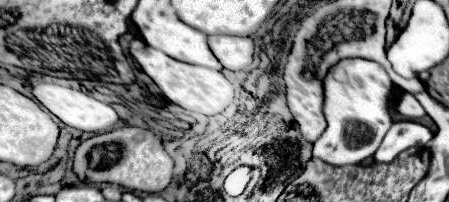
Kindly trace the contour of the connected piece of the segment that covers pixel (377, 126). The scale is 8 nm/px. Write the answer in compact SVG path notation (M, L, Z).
M346 58L332 66L324 78L324 116L328 120L328 128L322 138L314 142L314 158L334 166L362 164L364 160L370 160L392 126L388 112L392 86L388 72L378 62Z

